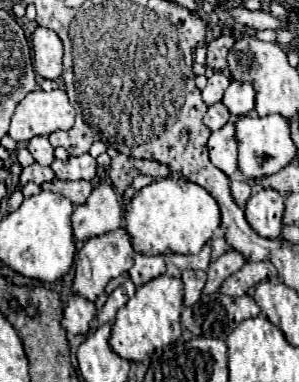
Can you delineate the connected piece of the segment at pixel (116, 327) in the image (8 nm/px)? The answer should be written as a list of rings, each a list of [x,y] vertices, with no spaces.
[[[157,276],[143,286],[137,288],[135,296],[119,310],[117,320],[113,322],[113,332],[111,332],[111,348],[125,360],[141,362],[147,356],[155,352],[155,348],[165,346],[175,342],[181,336],[181,316],[183,308],[183,280],[173,278],[173,276]]]

